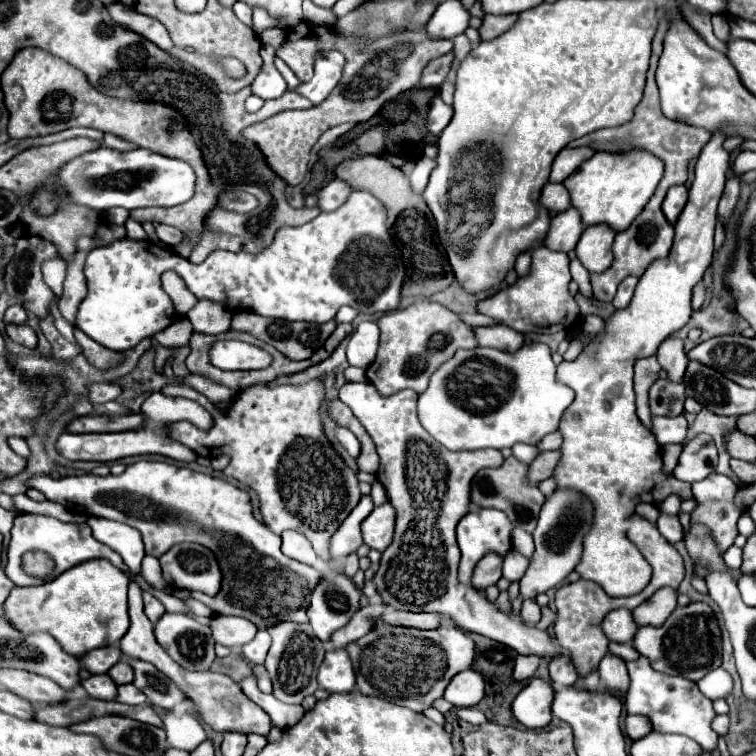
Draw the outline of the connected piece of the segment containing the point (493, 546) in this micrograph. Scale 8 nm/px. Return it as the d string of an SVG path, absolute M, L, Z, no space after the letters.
M471 508L457 524L457 544L461 550L461 562L459 562L459 580L461 584L469 584L473 566L487 556L489 552L497 552L499 556L507 556L511 550L511 530L513 524L509 518L493 508Z

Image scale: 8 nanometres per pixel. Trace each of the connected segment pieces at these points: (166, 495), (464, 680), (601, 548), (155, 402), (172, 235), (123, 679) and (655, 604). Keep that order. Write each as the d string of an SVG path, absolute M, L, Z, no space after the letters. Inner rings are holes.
M139 460L129 464L119 476L109 474L101 478L93 474L79 474L53 480L51 476L41 474L31 478L29 486L69 510L119 520L137 528L149 556L161 556L181 542L197 542L211 548L219 558L223 572L221 592L215 598L201 592L191 592L191 596L217 614L247 618L257 624L257 628L267 628L283 620L309 620L309 596L321 582L321 572L285 556L281 552L281 538L263 522L255 520L251 496L223 478L169 462Z
M475 670L459 672L449 682L449 686L445 688L445 694L443 694L443 698L457 708L475 706L483 696L485 696L485 682L483 682L483 676Z
M717 134L711 138L711 142L703 148L697 166L695 166L695 180L689 190L689 202L685 204L681 218L677 218L675 224L675 240L671 246L671 252L667 258L657 258L649 264L645 274L641 276L635 296L629 302L627 308L615 310L605 320L605 330L601 334L595 334L593 344L579 354L573 362L561 362L557 366L557 382L573 388L575 400L561 416L559 432L563 436L563 444L559 448L561 460L557 462L557 468L553 470L553 478L557 482L557 490L571 488L575 492L581 492L591 504L593 504L593 526L587 532L583 540L583 556L575 568L575 572L583 580L591 580L599 584L609 596L633 596L643 590L643 586L651 580L651 566L643 558L643 554L635 548L635 544L625 536L627 528L627 516L635 514L635 506L639 502L651 502L659 504L667 496L677 494L681 500L691 500L691 486L677 480L673 474L663 472L663 460L661 460L661 446L657 444L655 436L649 428L641 424L641 420L635 414L635 392L633 392L633 364L639 358L653 356L657 352L657 346L661 340L665 340L669 334L683 328L691 318L691 294L697 282L701 282L707 266L711 264L713 256L713 234L715 234L715 222L717 222L717 202L721 198L723 186L725 186L725 172L729 168L729 152L723 150L723 136Z
M159 392L151 394L143 402L141 414L143 414L143 426L137 430L113 432L113 434L69 434L69 432L65 432L57 438L55 450L67 460L111 462L111 460L119 460L125 456L161 454L161 456L167 456L167 458L173 458L179 462L191 462L191 460L195 460L193 450L189 450L187 446L183 446L181 442L177 442L169 436L169 424L177 422L177 420L188 420L202 430L207 430L213 425L209 412L205 408L201 408L197 402L185 400L185 398L169 398L169 396L163 396Z
M159 224L159 226L155 228L155 232L157 232L159 240L161 240L163 244L167 244L167 246L177 246L177 244L181 244L181 242L185 240L185 234L183 234L183 232L169 225Z
M117 662L109 672L107 672L115 684L129 684L133 680L133 670L129 664L123 664L123 662Z
M661 588L633 610L633 620L637 626L661 626L675 608L677 592L673 588Z

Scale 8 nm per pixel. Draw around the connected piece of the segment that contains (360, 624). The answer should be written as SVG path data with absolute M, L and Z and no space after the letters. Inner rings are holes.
M375 604L375 606L365 606L361 608L345 628L341 628L335 636L331 636L331 644L335 648L345 648L349 642L359 640L373 628L373 618L379 618L385 612L385 604Z

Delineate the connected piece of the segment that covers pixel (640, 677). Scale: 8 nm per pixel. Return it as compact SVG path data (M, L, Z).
M637 658L635 662L627 662L631 686L625 694L625 710L627 714L641 714L649 718L655 732L669 732L669 734L683 734L695 740L705 752L711 752L717 746L717 734L711 730L711 720L715 716L711 700L705 698L697 684L685 680L681 676L667 676L655 672L649 666L647 658Z

